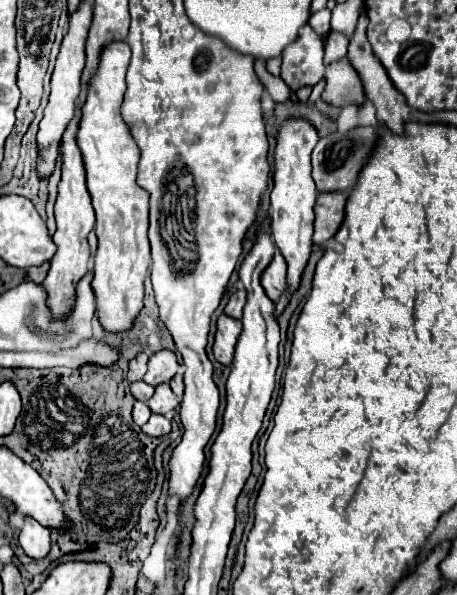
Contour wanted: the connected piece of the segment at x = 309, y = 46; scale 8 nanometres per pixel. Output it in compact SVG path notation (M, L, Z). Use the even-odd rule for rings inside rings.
M309 24L301 28L297 40L289 44L283 52L283 66L281 66L281 80L297 92L303 86L315 86L323 74L323 52L325 52L325 40L321 34L317 34Z

